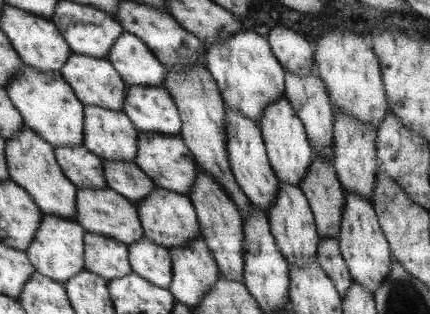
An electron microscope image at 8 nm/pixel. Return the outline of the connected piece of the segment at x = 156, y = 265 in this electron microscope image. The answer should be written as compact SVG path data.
M140 238L128 245L128 263L131 273L136 274L159 288L169 288L172 279L172 262L169 250Z

